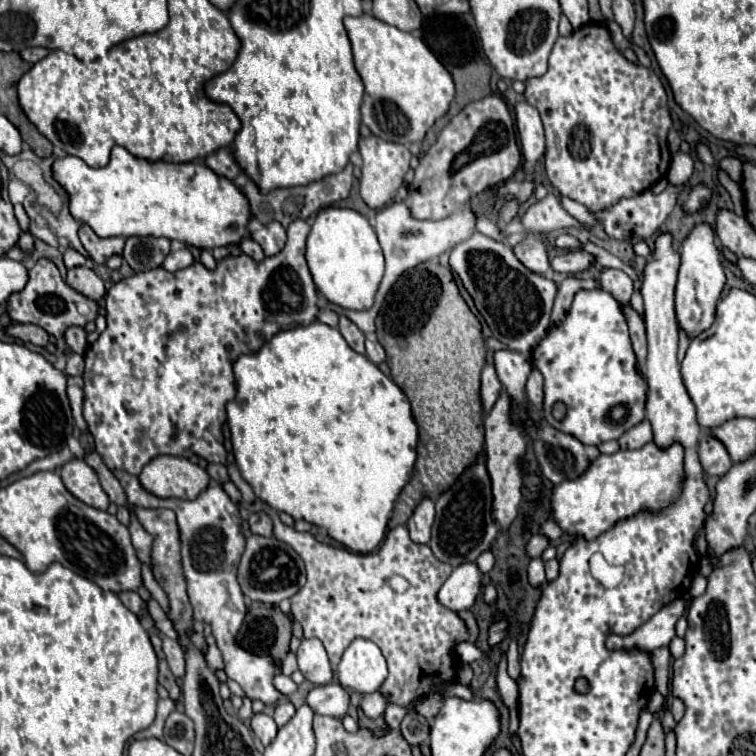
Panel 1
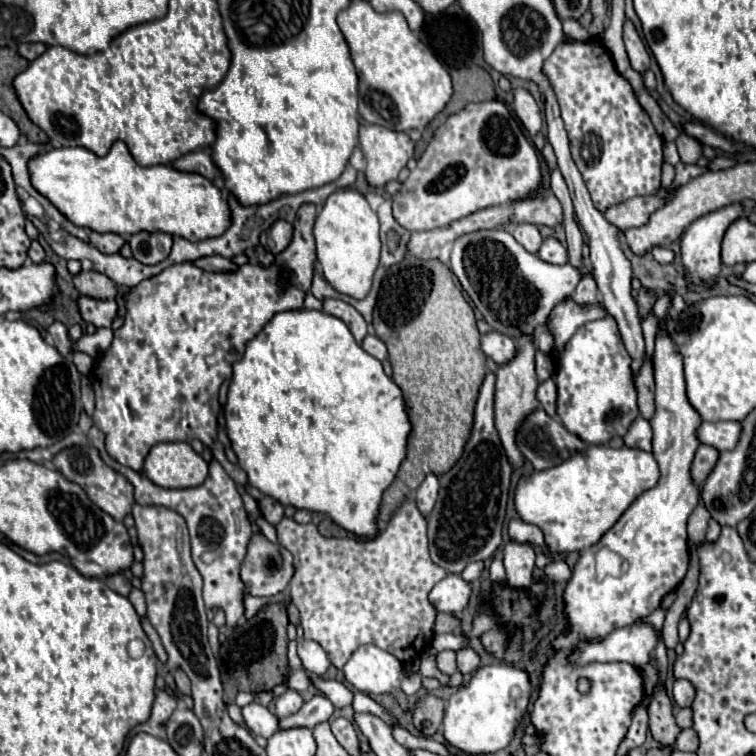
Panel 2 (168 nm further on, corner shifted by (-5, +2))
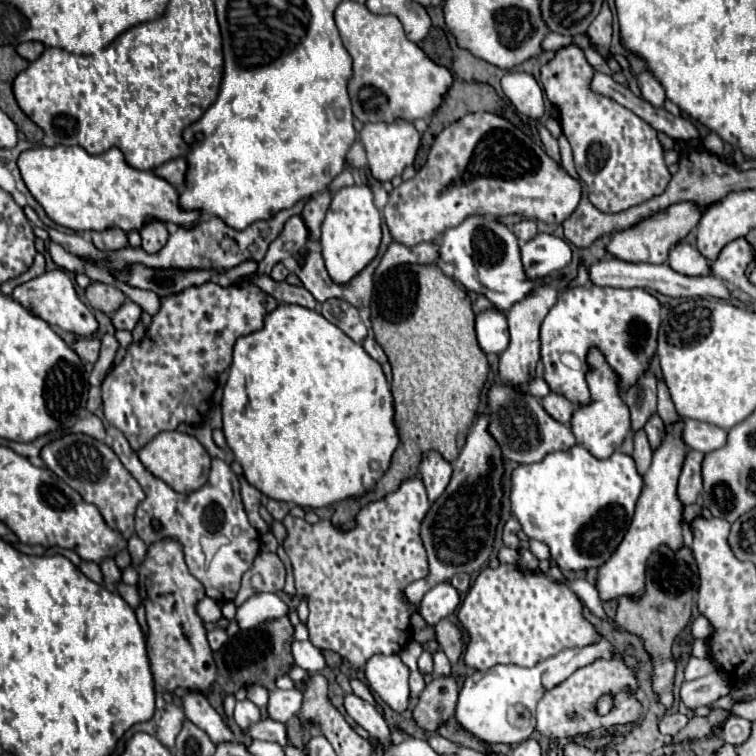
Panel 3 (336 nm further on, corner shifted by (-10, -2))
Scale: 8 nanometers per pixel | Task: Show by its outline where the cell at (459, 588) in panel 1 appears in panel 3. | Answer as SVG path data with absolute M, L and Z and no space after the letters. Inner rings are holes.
M440 582L432 590L428 590L420 602L420 614L428 624L436 624L442 618L448 618L460 606L458 590L448 584Z

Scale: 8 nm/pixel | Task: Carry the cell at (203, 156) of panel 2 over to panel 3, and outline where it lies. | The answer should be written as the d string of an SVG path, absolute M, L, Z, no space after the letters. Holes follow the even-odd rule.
M176 158L176 160L170 160L170 162L154 168L154 174L164 178L166 182L170 182L176 190L182 190L184 188L184 174L186 174L186 170L188 170L186 160L184 158Z

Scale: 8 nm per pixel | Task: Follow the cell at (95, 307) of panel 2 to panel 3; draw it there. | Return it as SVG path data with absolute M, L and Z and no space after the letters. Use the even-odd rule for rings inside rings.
M126 300L124 306L116 314L112 314L112 324L116 330L134 330L140 318L142 318L142 308L136 302Z

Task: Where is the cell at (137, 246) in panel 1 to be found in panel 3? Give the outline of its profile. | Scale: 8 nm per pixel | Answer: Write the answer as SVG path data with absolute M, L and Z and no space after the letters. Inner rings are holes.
M146 220L140 230L140 236L142 236L142 248L146 252L154 254L166 244L168 230L166 230L164 222L160 222L160 220Z

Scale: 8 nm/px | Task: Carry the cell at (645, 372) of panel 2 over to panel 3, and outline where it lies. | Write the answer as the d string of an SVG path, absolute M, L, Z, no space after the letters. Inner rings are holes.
M658 414L648 420L648 424L644 426L644 432L646 432L648 440L650 440L652 450L656 450L662 444L662 438L664 438L664 424L662 424L662 420L660 420Z

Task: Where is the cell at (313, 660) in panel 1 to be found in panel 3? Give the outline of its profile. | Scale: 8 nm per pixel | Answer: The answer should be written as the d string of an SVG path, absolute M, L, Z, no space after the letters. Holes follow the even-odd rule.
M294 640L292 642L292 656L294 656L294 664L298 664L300 668L304 668L310 674L320 672L326 666L320 650L312 642L308 642L308 640L306 642Z

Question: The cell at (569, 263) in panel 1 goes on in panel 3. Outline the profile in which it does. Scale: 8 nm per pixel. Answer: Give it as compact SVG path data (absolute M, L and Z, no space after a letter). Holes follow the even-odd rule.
M536 234L530 242L524 242L520 246L520 256L526 278L538 280L568 266L572 250L570 244L562 238L556 238L552 234Z

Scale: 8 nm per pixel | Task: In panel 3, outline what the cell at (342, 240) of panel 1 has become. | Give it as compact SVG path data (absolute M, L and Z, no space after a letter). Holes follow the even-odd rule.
M344 186L332 196L330 210L322 222L322 256L330 278L338 284L352 280L376 254L382 238L382 220L370 186Z

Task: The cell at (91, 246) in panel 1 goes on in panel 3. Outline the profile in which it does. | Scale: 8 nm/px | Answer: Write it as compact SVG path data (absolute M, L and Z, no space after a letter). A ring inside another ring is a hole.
M108 228L102 232L92 232L92 242L102 252L114 252L128 246L128 236L122 228Z

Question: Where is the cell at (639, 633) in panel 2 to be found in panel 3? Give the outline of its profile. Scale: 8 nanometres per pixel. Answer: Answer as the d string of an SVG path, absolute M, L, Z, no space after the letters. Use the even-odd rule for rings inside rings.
M600 638L598 644L592 644L586 648L562 650L558 656L538 662L532 668L522 668L514 664L498 664L498 666L488 668L486 672L478 670L470 674L460 688L456 718L468 732L472 732L476 738L484 742L520 744L528 740L536 728L536 722L534 722L536 704L544 696L546 690L566 680L578 666L586 666L594 662L596 658L612 658L612 654L614 650L612 650L610 640Z

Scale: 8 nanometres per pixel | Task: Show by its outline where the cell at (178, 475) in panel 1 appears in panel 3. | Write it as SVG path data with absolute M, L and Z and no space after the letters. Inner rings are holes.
M178 430L156 434L146 446L138 450L138 458L156 478L164 480L170 488L182 494L194 492L200 486L204 486L210 474L210 456L206 448L194 436L178 432Z

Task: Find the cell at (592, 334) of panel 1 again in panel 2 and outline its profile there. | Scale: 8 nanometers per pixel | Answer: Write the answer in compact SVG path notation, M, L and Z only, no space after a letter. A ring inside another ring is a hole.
M611 314L581 326L555 356L555 366L557 414L571 434L589 444L605 444L629 430L639 416L637 388L629 366L629 352L621 342L617 322Z

